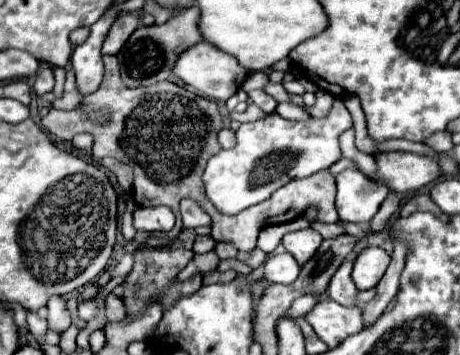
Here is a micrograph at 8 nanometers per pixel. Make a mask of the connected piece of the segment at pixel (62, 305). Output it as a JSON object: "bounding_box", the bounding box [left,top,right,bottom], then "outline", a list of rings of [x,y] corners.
{"bounding_box":[47,297,71,333],"outline":[[[51,297],[49,303],[47,303],[47,309],[49,309],[49,329],[57,331],[57,333],[63,333],[69,325],[71,325],[71,313],[67,309],[67,299],[65,297]]]}

